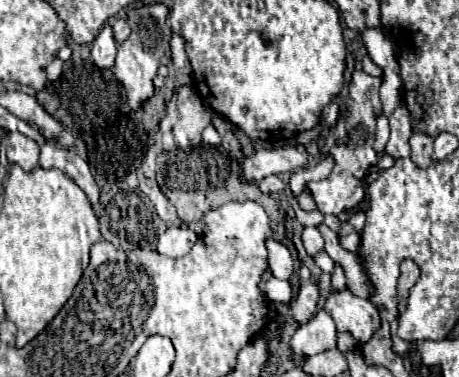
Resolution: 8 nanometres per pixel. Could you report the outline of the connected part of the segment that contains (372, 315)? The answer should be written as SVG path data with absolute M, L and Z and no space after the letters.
M348 289L342 293L330 293L324 305L330 311L336 327L348 331L358 343L368 343L372 335L380 329L380 315L374 303L352 295Z

